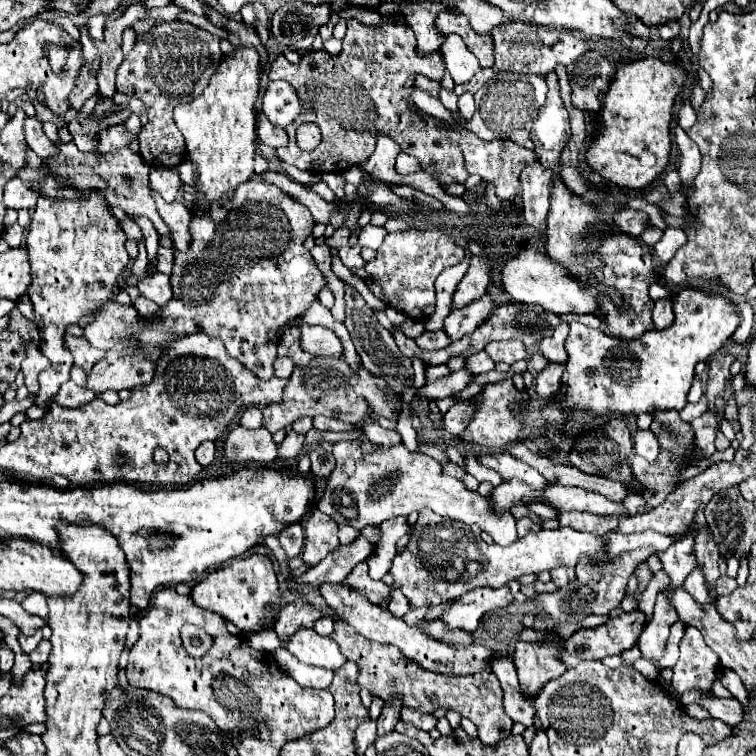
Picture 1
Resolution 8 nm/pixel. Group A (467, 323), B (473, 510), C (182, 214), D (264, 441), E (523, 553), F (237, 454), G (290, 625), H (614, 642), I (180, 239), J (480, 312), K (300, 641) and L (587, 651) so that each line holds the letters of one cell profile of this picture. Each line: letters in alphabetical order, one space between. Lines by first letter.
A J
B
C I
D F
E
G
H L
K

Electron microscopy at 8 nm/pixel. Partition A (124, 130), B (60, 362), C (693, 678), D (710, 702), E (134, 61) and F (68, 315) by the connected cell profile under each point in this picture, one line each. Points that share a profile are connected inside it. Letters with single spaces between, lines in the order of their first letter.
A
B F
C
D
E

